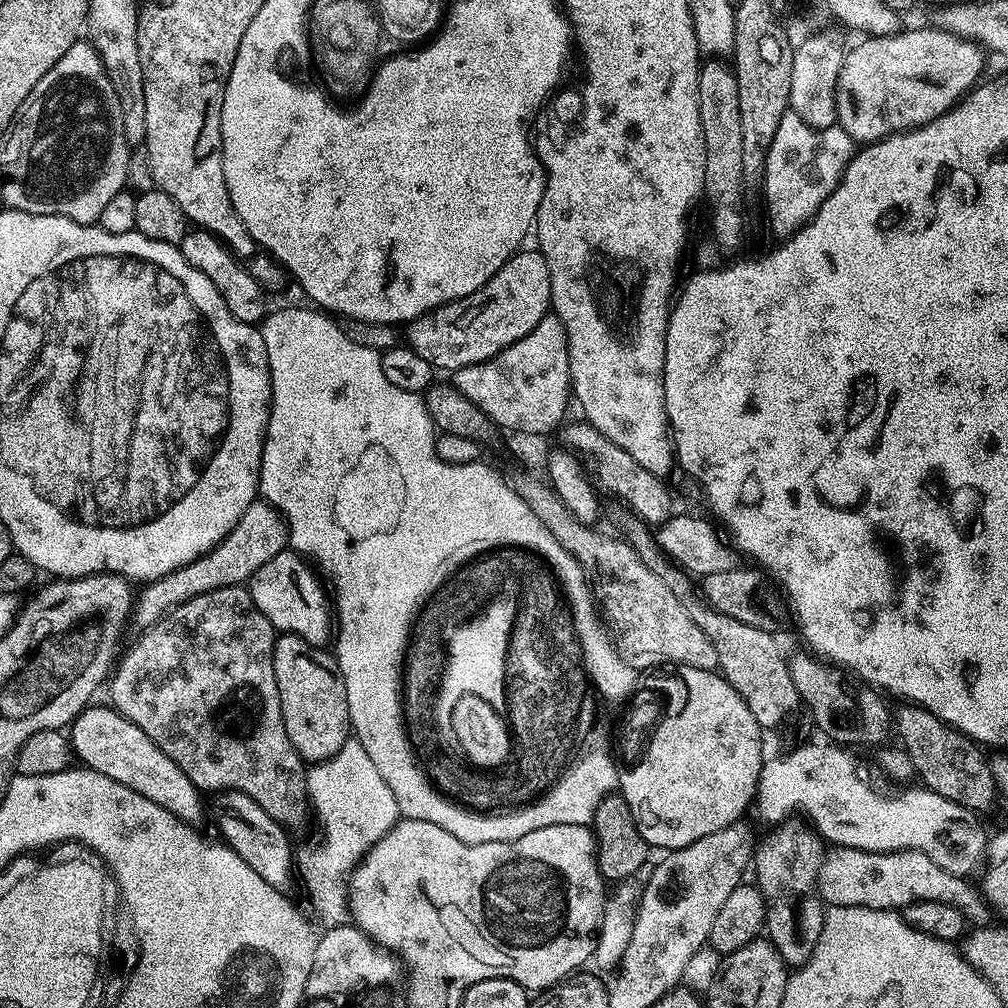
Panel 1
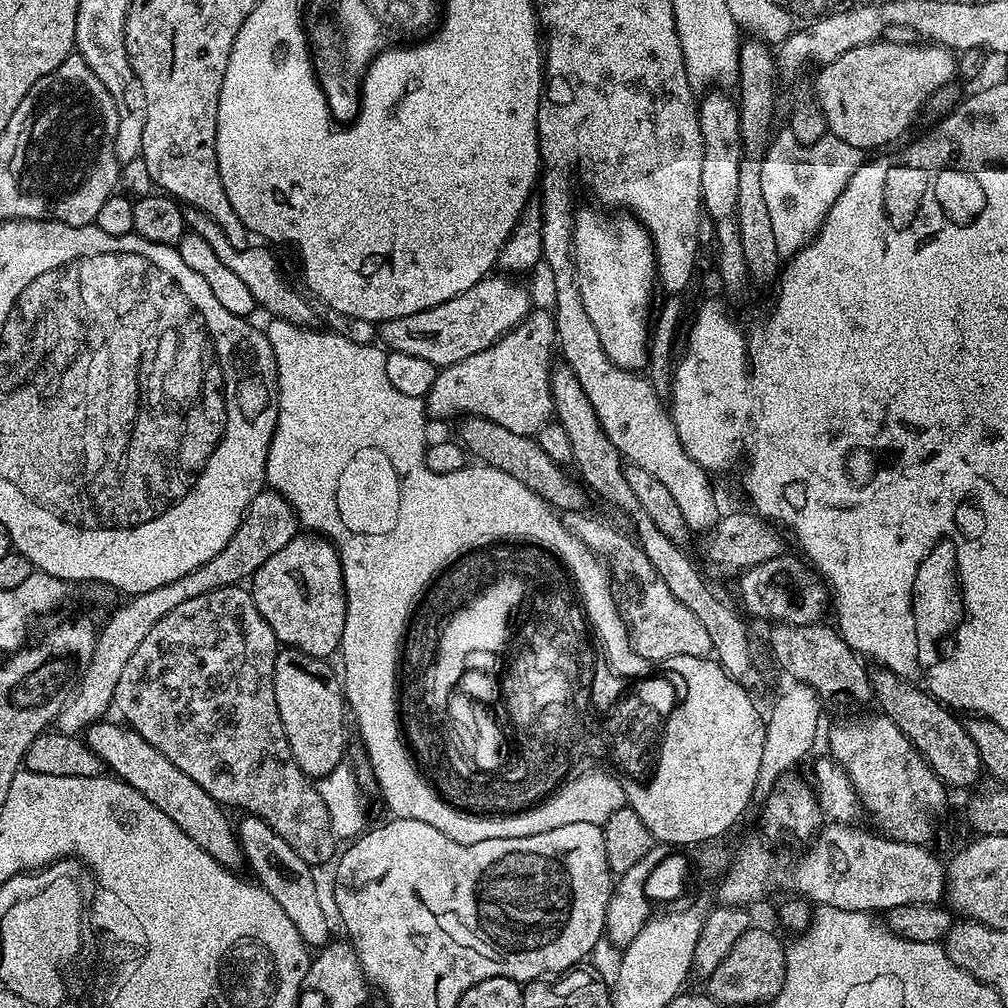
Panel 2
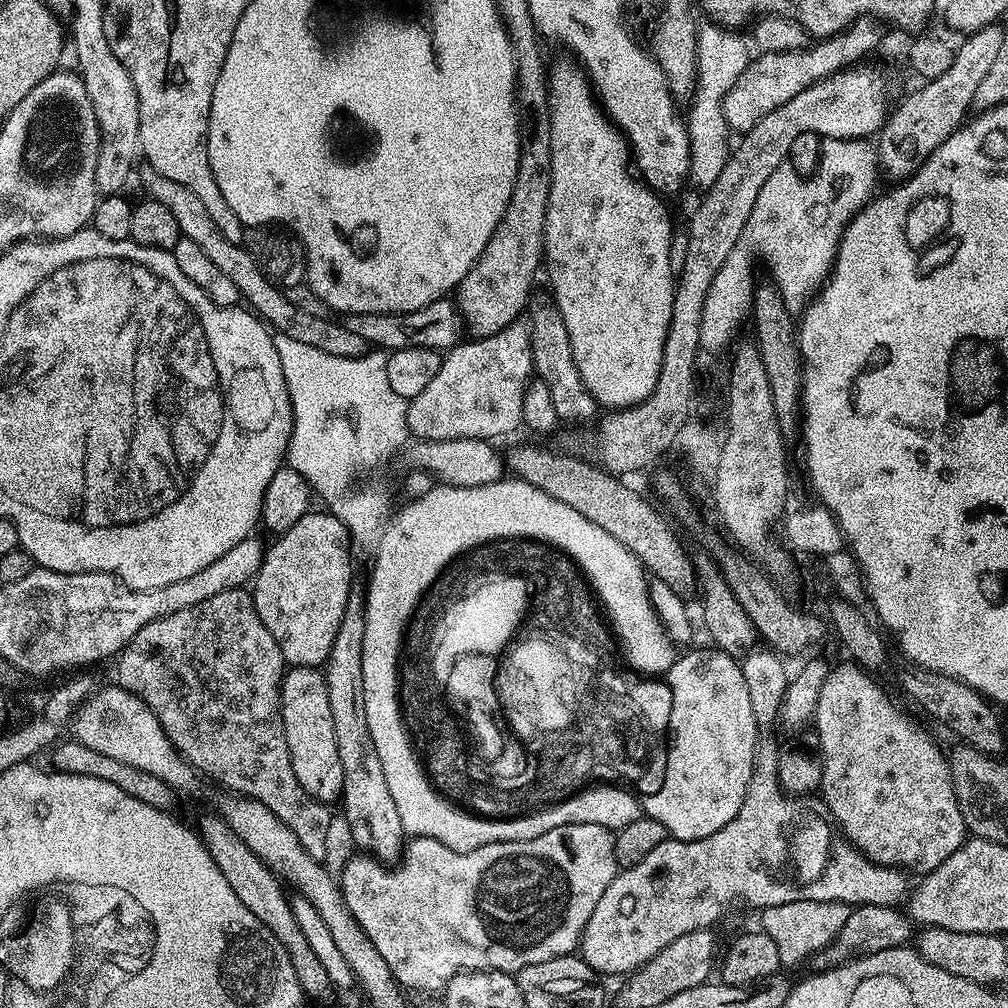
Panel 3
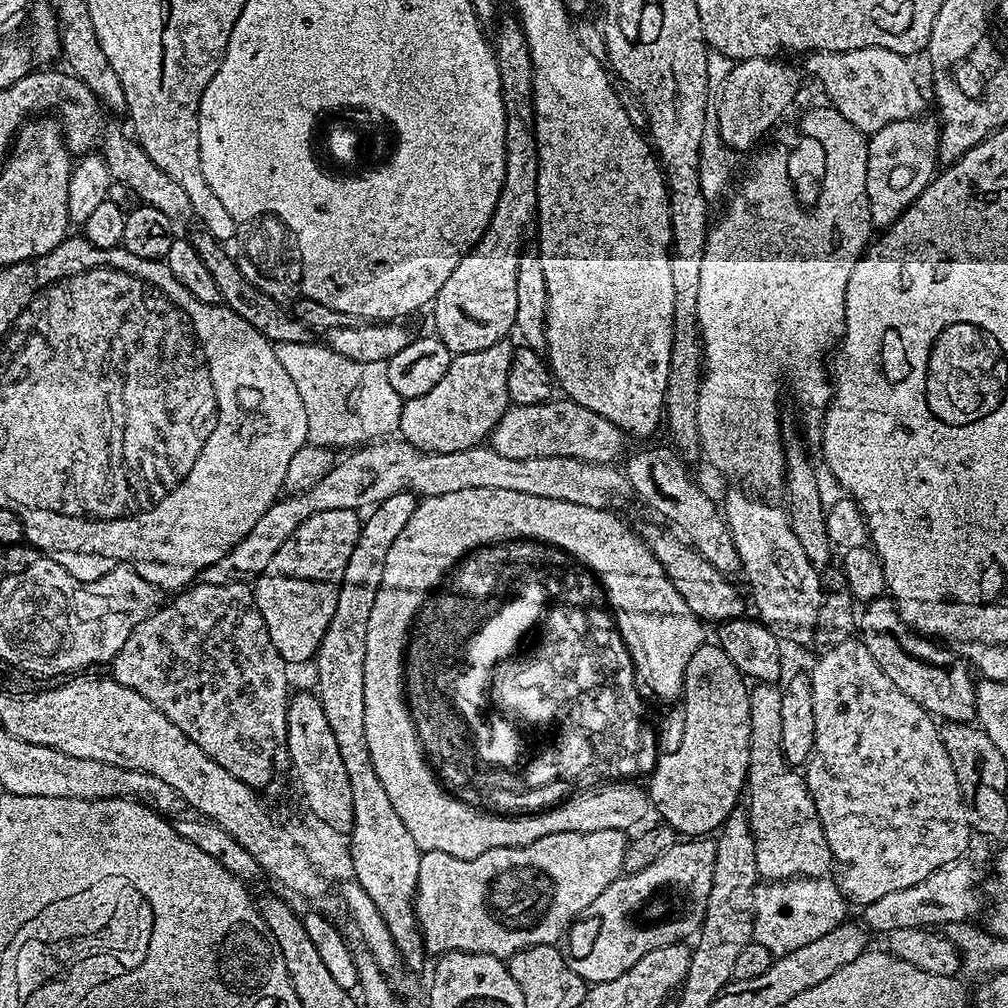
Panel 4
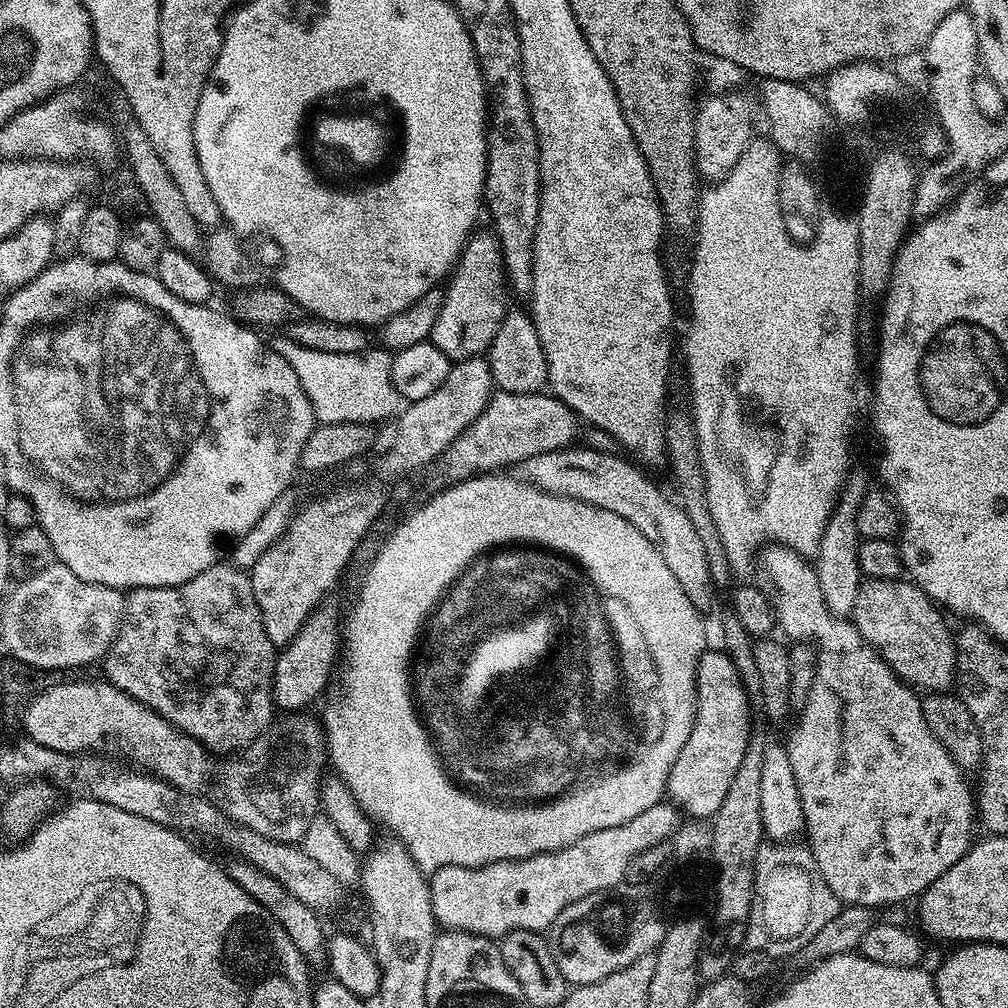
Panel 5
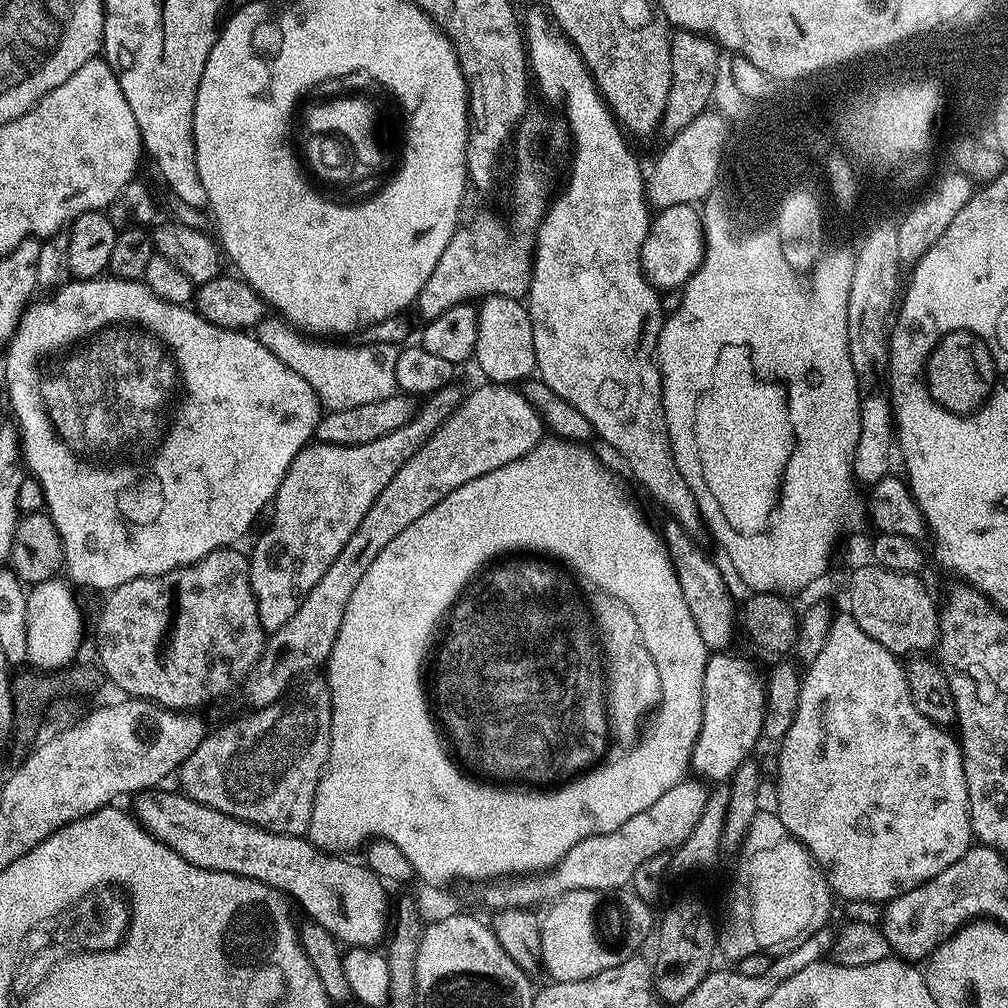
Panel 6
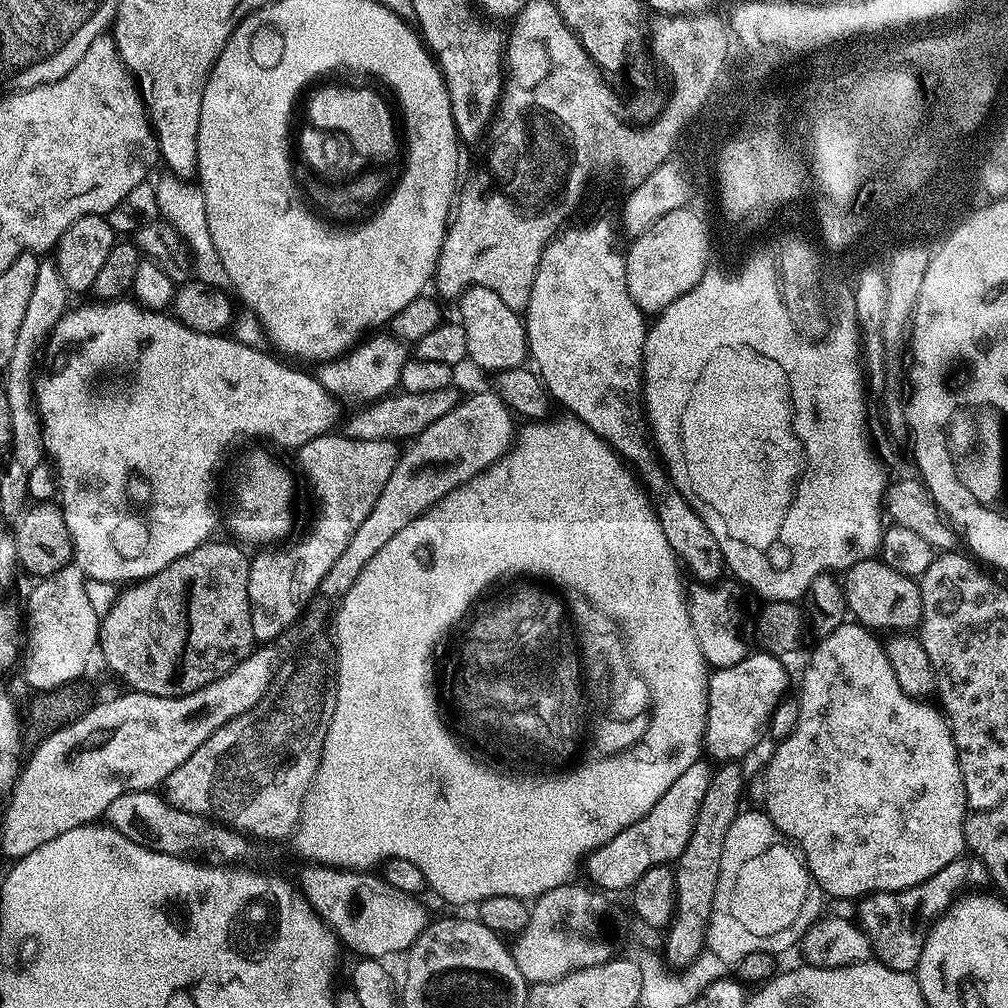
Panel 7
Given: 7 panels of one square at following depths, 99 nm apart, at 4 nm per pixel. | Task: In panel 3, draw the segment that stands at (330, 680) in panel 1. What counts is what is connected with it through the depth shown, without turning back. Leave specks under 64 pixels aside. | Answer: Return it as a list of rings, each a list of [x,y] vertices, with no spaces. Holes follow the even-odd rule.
[[[289,667],[280,682],[280,713],[290,762],[298,782],[302,782],[302,790],[325,802],[339,801],[343,794],[342,765],[338,758],[337,739],[334,738],[325,673],[320,668]]]

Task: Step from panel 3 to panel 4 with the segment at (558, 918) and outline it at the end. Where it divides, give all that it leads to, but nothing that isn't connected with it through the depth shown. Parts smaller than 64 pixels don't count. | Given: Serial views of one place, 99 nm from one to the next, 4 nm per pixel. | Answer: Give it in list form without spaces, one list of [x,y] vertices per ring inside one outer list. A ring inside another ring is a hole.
[[[621,829],[614,830],[590,830],[589,832],[563,832],[562,834],[546,834],[546,838],[538,838],[526,846],[517,848],[495,848],[486,850],[486,854],[477,856],[451,856],[442,854],[438,850],[428,850],[421,855],[421,865],[418,871],[418,882],[415,897],[416,923],[420,927],[423,936],[424,947],[429,953],[443,954],[446,952],[481,952],[507,958],[513,956],[516,952],[521,952],[524,948],[538,946],[539,944],[556,944],[563,941],[566,936],[565,926],[574,923],[576,916],[606,890],[624,872],[624,855],[629,837]]]

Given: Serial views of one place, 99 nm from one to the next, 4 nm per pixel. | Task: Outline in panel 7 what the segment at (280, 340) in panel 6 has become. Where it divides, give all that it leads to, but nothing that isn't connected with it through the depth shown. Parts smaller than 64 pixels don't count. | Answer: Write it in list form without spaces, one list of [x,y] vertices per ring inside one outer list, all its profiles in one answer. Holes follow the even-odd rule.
[[[376,334],[365,339],[351,352],[346,352],[339,359],[323,363],[319,367],[321,368],[320,372],[318,371],[320,384],[331,396],[337,398],[354,396],[364,400],[360,402],[375,402],[389,395],[399,385],[402,366],[410,358],[409,349],[407,352],[404,349],[407,348],[405,341],[395,335],[380,335],[384,334]]]

